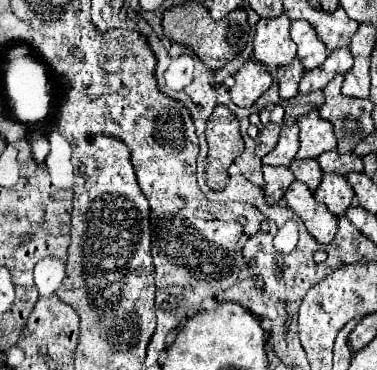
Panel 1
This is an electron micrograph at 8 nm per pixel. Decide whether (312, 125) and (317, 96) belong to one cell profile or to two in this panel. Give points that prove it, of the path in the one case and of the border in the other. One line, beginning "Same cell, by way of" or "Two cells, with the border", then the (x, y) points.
Two cells, with the border (297, 124), (297, 120), (302, 115), (312, 112), (313, 110), (319, 110)

